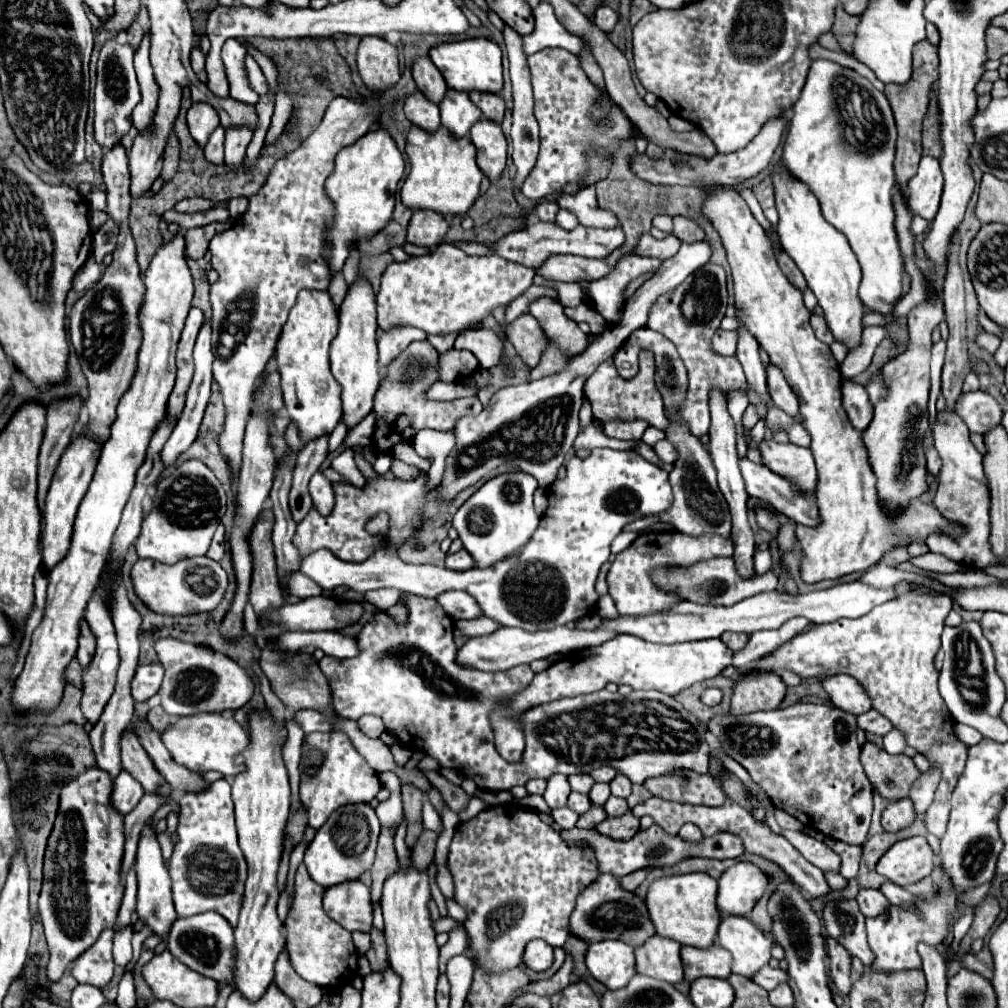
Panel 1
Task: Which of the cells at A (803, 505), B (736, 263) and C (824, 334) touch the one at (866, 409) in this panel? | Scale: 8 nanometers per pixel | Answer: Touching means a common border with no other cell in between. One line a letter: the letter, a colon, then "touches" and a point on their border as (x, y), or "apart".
A: apart
B: touches (846, 413)
C: apart

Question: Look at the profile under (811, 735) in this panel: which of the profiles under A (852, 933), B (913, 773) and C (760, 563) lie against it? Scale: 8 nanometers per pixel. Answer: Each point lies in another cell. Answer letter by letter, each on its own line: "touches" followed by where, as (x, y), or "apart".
A: apart
B: touches (864, 770)
C: apart

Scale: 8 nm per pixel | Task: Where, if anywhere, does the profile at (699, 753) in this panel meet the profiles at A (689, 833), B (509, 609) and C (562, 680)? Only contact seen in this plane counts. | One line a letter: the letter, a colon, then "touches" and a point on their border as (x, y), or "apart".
A: apart
B: touches (419, 595)
C: touches (559, 698)

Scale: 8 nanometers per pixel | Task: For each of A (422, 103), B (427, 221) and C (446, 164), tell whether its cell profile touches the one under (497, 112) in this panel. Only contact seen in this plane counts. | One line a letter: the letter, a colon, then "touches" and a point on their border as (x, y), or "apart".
A: apart
B: apart
C: apart

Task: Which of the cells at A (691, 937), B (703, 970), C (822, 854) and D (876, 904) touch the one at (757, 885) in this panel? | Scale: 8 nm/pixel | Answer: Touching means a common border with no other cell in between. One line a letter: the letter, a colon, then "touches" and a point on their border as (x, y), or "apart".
A: touches (716, 900)
B: apart
C: apart
D: apart

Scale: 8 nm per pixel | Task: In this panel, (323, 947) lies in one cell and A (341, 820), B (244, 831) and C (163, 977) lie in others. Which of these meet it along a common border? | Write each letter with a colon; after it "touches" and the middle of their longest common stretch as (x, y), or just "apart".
A: touches (312, 878)
B: touches (284, 937)
C: apart

